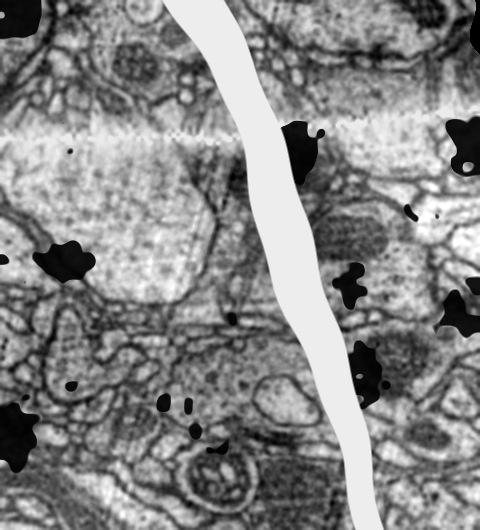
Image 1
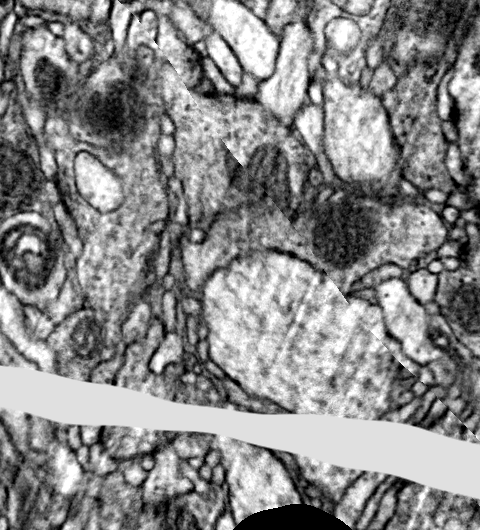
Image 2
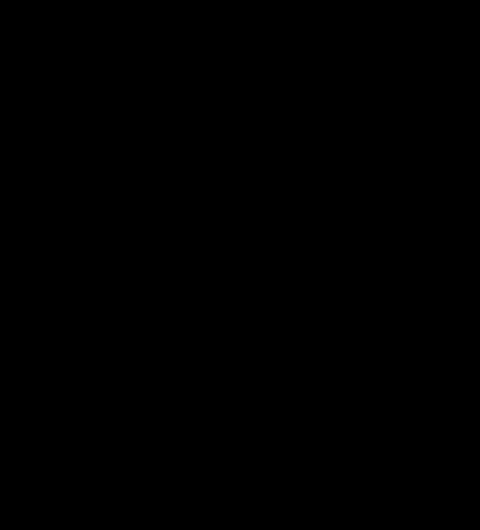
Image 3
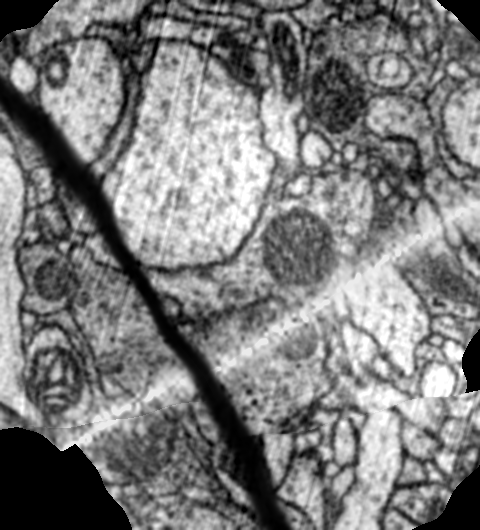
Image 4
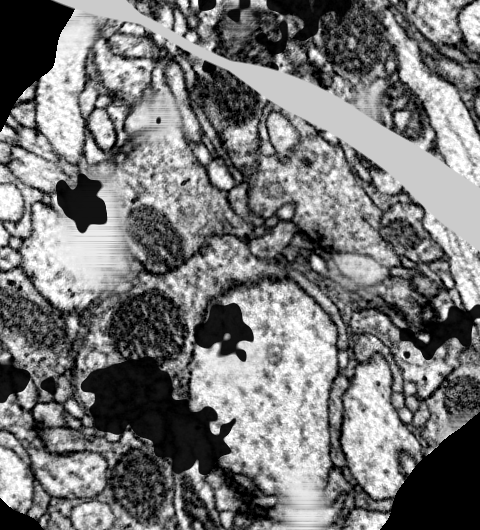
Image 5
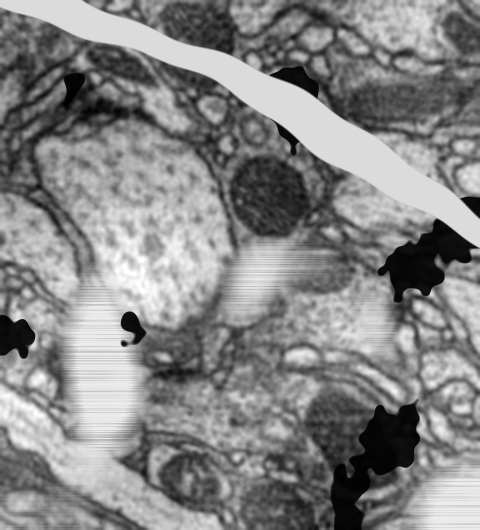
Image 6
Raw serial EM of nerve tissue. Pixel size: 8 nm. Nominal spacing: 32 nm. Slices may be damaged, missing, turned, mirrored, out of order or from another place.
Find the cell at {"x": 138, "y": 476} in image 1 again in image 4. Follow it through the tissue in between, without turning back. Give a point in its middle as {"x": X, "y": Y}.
{"x": 28, "y": 319}

